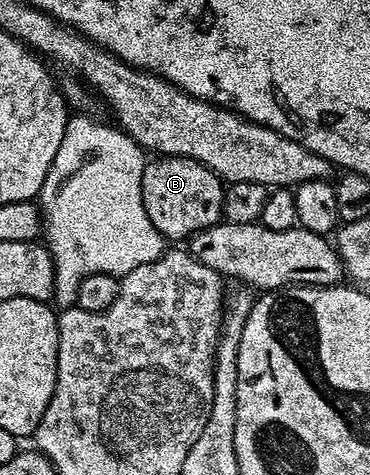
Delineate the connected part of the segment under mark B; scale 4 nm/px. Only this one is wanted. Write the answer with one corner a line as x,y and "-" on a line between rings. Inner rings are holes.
160,156
145,163
142,174
142,202
150,222
169,241
187,241
203,228
219,224
224,215
225,181
188,156

